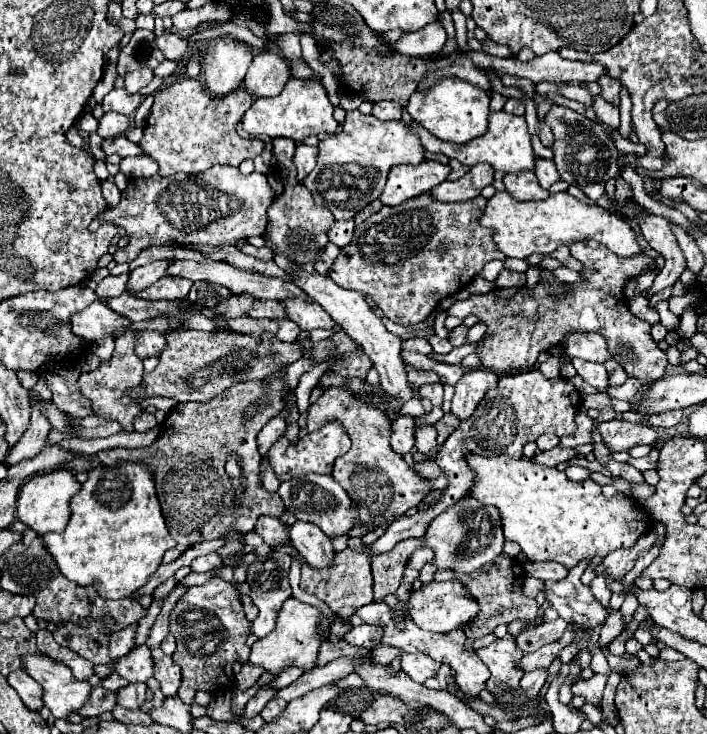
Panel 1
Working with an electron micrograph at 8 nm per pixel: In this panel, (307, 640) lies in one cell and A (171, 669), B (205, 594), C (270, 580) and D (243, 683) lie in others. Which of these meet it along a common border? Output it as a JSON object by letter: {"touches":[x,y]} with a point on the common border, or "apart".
{"A":"apart","B":{"touches":[249,654]},"C":{"touches":[276,618]},"D":{"touches":[257,664]}}

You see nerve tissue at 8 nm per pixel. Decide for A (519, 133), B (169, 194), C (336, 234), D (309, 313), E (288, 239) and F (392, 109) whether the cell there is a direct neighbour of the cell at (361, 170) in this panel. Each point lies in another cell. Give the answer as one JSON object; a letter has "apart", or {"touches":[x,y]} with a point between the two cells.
{"A":{"touches":[417,134]},"B":"apart","C":{"touches":[344,219]},"D":"apart","E":{"touches":[319,204]},"F":{"touches":[385,120]}}

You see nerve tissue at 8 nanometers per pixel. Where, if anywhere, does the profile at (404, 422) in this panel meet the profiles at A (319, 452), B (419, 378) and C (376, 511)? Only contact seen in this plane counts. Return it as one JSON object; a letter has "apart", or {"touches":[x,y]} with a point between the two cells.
{"A":"apart","B":"apart","C":{"touches":[389,442]}}

